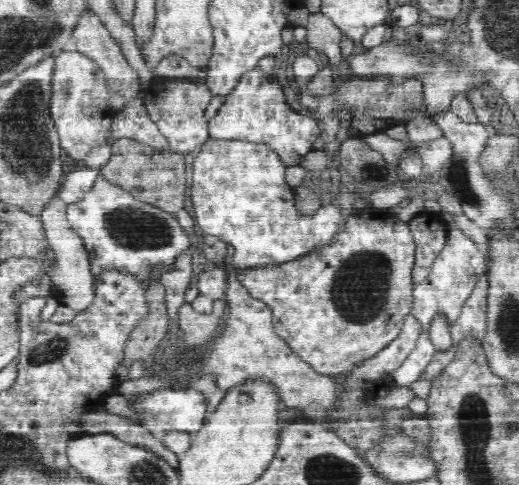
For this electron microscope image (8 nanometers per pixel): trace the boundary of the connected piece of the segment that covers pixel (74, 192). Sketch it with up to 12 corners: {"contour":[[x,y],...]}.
{"contour":[[79,167],[63,178],[58,198],[81,201],[99,176],[97,167]]}

